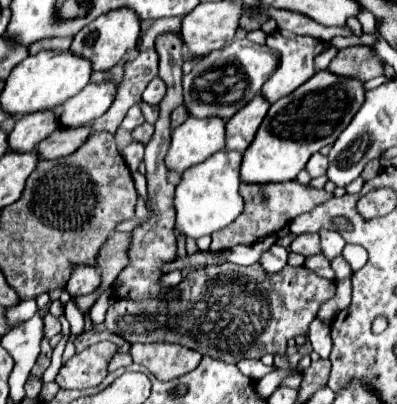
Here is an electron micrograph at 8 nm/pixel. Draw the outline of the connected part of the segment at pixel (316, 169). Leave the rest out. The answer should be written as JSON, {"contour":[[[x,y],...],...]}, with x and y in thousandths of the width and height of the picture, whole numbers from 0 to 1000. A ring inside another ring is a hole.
{"contour":[[[796,376],[776,406],[771,406],[771,426],[786,436],[786,441],[801,441],[801,436],[816,436],[821,431],[821,416],[826,416],[826,391],[811,386],[806,376]]]}

